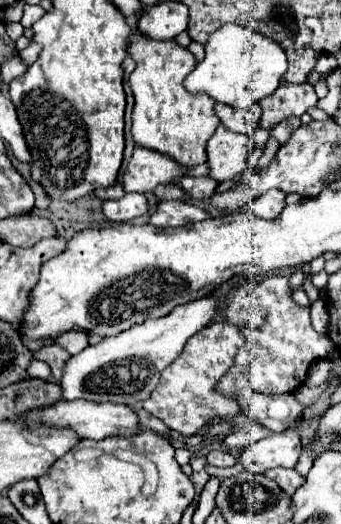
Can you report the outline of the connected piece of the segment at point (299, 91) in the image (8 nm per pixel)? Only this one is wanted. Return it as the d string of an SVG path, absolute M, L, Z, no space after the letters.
M283 84L271 96L263 98L259 104L263 108L261 126L271 130L275 124L289 116L301 116L311 106L315 106L317 94L311 84Z

